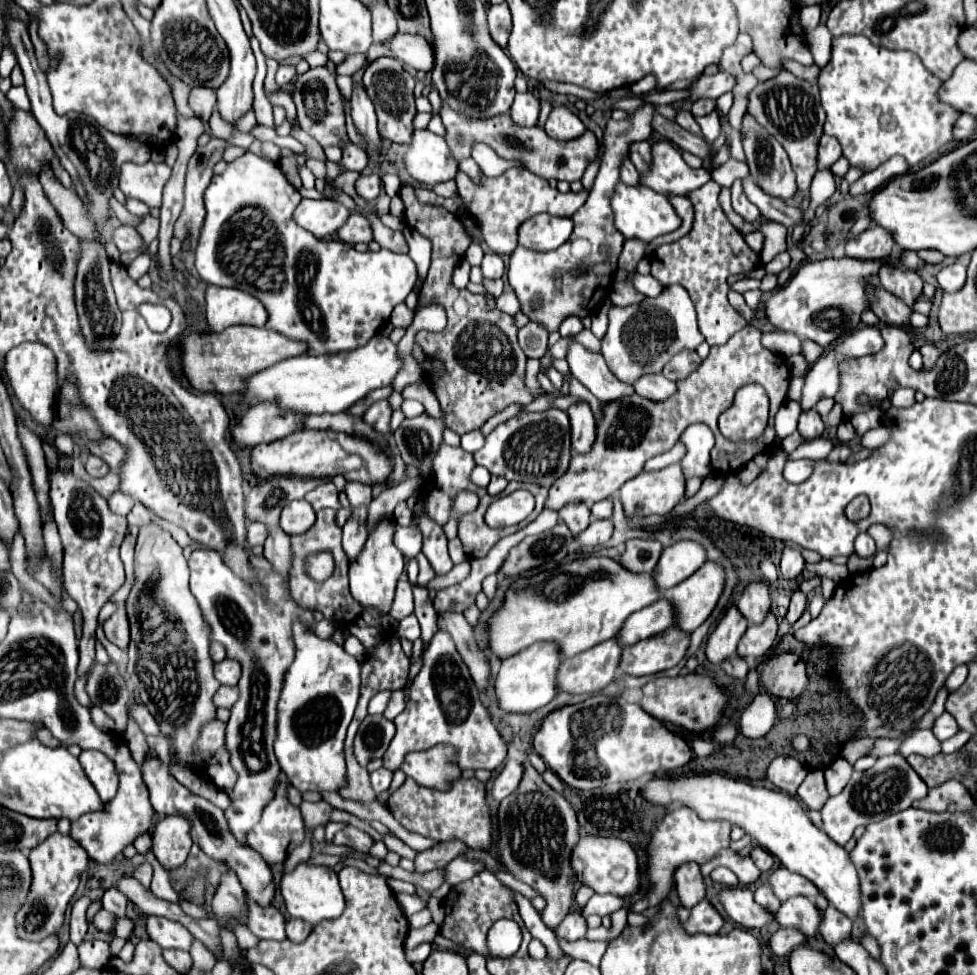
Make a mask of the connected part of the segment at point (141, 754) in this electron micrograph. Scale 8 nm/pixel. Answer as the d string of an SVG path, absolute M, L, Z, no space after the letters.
M131 717L128 719L124 740L127 743L134 760L141 768L146 755L149 752L149 746L146 742L146 736L143 734L138 724Z

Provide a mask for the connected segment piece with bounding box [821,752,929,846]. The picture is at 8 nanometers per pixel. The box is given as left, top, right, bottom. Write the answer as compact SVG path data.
M899 752L877 758L875 766L865 772L853 772L849 784L845 790L833 798L829 798L821 810L823 816L823 830L825 834L835 840L839 846L843 846L857 826L871 824L875 818L883 820L889 814L901 812L909 808L915 800L923 798L927 794L927 784L919 778L919 774L909 766L905 756Z

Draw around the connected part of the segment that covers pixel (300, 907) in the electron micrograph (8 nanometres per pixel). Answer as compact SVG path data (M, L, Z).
M299 862L291 872L283 872L281 894L285 898L287 910L293 918L303 918L309 924L319 924L325 918L337 918L345 910L345 898L337 880L337 872L327 866Z

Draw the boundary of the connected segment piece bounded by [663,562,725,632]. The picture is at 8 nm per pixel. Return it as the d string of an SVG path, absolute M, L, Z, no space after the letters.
M705 562L693 578L681 582L681 586L673 586L673 590L665 590L663 596L669 602L677 604L677 628L685 632L693 632L701 626L711 610L715 608L725 586L723 568L715 562Z

